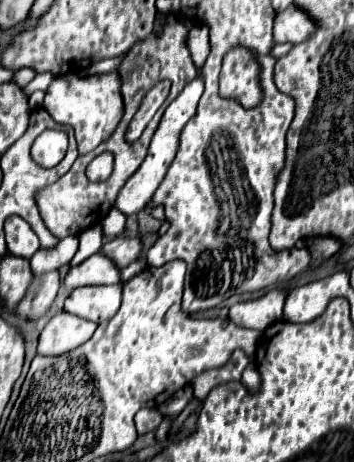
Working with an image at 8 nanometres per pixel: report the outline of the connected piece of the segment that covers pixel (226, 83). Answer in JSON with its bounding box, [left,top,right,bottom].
[220,47,264,109]

